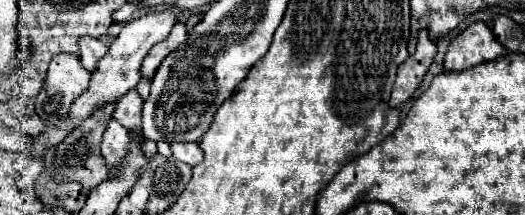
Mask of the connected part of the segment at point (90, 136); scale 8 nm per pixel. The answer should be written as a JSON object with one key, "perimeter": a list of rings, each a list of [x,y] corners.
{"perimeter":[[[116,102],[102,104],[72,134],[68,134],[62,144],[56,146],[58,158],[54,162],[54,172],[56,172],[58,180],[74,180],[74,182],[80,182],[84,188],[92,190],[92,188],[96,188],[100,182],[104,182],[108,178],[108,170],[106,170],[104,158],[100,154],[100,142],[102,142],[102,134],[108,128],[108,122],[112,118],[114,108],[116,108]]]}

